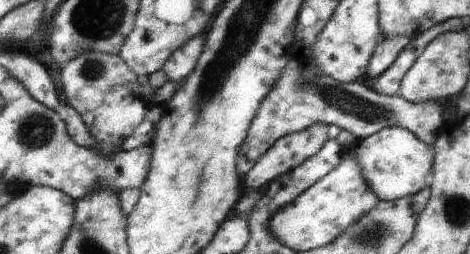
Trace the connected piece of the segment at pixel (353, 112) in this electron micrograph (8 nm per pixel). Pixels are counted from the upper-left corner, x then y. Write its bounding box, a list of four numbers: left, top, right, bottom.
[237,56,445,180]

